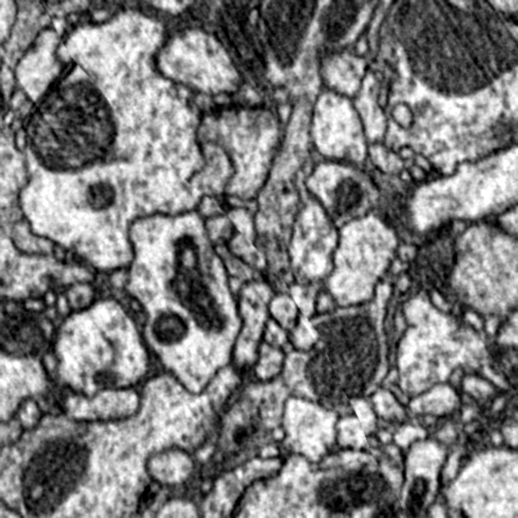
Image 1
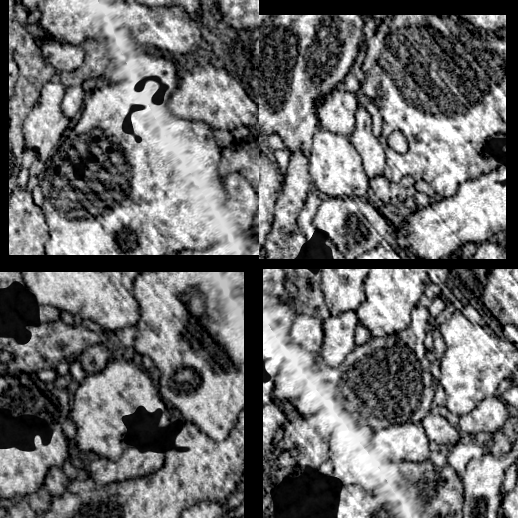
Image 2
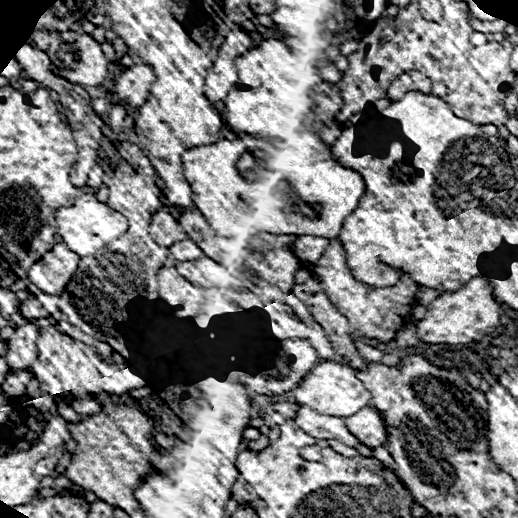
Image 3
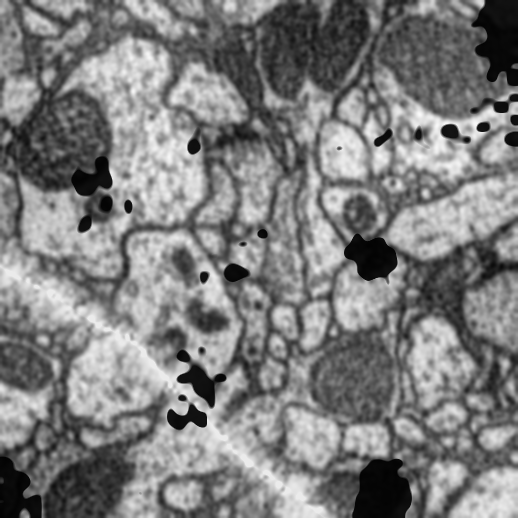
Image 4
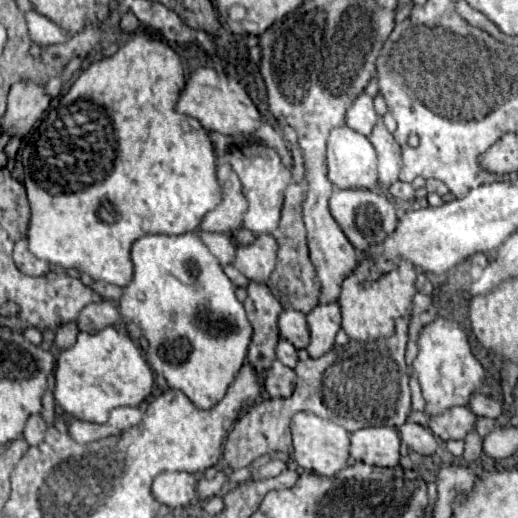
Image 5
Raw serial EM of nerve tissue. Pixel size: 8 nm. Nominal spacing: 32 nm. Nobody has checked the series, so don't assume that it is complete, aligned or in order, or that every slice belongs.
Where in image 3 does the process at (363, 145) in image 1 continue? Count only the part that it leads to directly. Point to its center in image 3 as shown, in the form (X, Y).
(331, 389)

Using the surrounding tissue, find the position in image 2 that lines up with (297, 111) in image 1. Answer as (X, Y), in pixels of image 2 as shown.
(294, 153)

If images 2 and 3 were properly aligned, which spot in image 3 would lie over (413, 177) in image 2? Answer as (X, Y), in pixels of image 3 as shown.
(273, 441)

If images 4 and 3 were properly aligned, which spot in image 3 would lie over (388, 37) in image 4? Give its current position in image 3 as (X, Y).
(400, 496)

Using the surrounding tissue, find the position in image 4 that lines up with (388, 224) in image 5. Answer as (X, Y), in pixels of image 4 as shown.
(380, 218)

